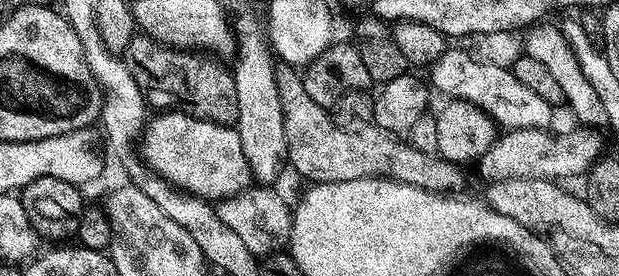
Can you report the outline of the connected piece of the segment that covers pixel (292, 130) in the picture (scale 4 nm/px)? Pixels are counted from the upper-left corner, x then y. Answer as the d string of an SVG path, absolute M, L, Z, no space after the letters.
M284 66L277 73L284 110L287 163L291 169L294 168L306 178L306 181L331 184L382 177L392 179L395 183L406 184L406 176L414 176L410 168L418 164L418 156L423 152L416 150L409 141L397 138L375 124L344 131L332 122L326 108L317 106L308 96L305 81L295 69Z

